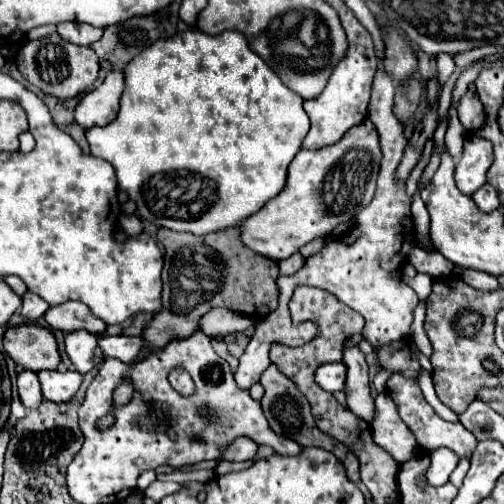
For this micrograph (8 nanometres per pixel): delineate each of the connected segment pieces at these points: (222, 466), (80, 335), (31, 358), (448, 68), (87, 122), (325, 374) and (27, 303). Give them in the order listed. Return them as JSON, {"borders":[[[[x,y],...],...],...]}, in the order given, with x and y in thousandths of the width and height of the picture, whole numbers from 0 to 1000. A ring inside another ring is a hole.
{"borders":[[[[435,915],[431,927],[427,927],[427,942],[450,942],[458,935],[478,935],[478,931],[490,931],[498,927],[502,915],[482,915],[482,919],[454,919],[454,915]]],[[[169,657],[133,661],[129,696],[137,716],[157,740],[173,740],[204,716],[204,696],[192,685],[192,665],[181,665]]],[[[69,641],[14,649],[6,688],[34,724],[69,740],[85,732],[113,732],[121,716],[105,661]]],[[[867,105],[863,121],[867,121],[867,137],[871,137],[871,153],[867,153],[871,157],[871,185],[867,185],[867,192],[875,192],[883,161],[903,141],[903,125],[899,125],[899,109],[887,109],[887,105]]],[[[220,141],[192,177],[165,188],[157,208],[149,212],[149,244],[165,256],[220,244],[236,220],[236,192],[244,185],[244,169],[244,145]]],[[[681,716],[649,720],[649,724],[637,724],[629,732],[629,760],[653,780],[681,776],[685,772],[685,748],[688,748],[688,724]]],[[[54,577],[50,585],[46,585],[46,609],[42,609],[42,625],[50,629],[50,633],[58,633],[58,637],[69,637],[69,633],[77,633],[77,629],[85,629],[85,621],[97,613],[97,605],[77,589],[77,585],[69,585],[69,581],[62,581],[62,577]]]]}

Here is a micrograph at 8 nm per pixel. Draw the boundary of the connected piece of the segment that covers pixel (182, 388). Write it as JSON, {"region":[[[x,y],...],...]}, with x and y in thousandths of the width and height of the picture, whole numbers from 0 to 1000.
{"region":[[[363,728],[339,732],[339,740],[335,740],[335,760],[339,760],[339,768],[343,768],[351,780],[359,780],[359,784],[379,784],[379,780],[387,780],[383,752],[379,752],[379,744],[375,744]]]}

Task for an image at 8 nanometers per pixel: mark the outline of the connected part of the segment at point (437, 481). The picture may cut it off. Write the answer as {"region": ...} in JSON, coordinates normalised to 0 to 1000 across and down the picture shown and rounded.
{"region":[[[867,891],[855,899],[855,927],[847,935],[851,962],[883,962],[891,954],[891,942],[907,927],[911,911],[903,911],[891,891]]]}

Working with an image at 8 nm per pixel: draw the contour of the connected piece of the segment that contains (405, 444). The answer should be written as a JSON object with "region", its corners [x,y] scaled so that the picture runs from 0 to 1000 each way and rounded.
{"region":[[[752,780],[744,788],[744,804],[748,804],[748,823],[744,823],[744,835],[736,839],[740,875],[752,887],[768,891],[788,919],[804,919],[815,907],[823,907],[831,891],[827,875],[812,855],[812,847],[792,831],[788,808],[776,796],[776,788],[768,788],[764,780]]]}

